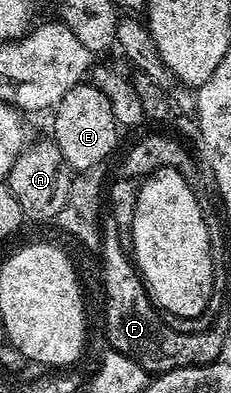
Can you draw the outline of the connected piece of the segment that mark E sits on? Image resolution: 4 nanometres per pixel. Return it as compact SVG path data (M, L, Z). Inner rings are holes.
M90 84L74 86L59 105L54 107L55 134L54 142L59 145L61 156L67 161L72 171L78 172L93 166L93 164L106 163L108 157L115 150L115 141L119 138L121 127L115 122L113 108L109 100Z

